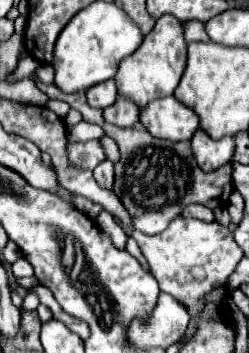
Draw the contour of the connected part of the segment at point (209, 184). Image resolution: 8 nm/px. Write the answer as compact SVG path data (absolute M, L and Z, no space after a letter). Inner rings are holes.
M32 75L32 79L40 87L40 91L44 91L50 99L66 101L72 109L78 109L82 113L84 121L100 125L106 131L106 135L112 137L118 143L122 157L116 163L114 193L120 197L120 201L128 209L130 217L134 219L134 229L138 229L146 235L156 235L156 233L162 233L168 227L170 219L180 215L182 209L190 203L202 203L210 209L226 205L226 201L230 197L230 191L232 191L230 180L233 168L231 163L212 171L212 173L202 173L202 169L196 165L196 161L192 157L188 141L172 143L172 141L152 137L144 127L122 129L122 127L110 125L110 123L102 121L104 117L102 117L100 109L94 109L86 103L86 93L84 91L68 95L68 93L62 93L54 83L44 85L34 75ZM170 167L172 167L172 189L170 189Z

